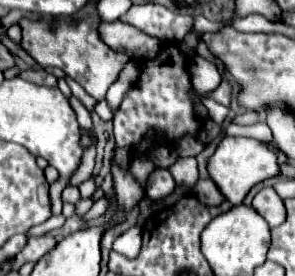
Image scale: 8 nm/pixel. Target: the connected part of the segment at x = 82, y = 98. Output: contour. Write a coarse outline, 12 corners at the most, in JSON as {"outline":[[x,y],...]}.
{"outline":[[66,77],[72,95],[92,111],[96,99],[92,99],[86,91]]}

